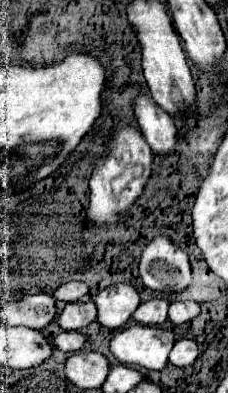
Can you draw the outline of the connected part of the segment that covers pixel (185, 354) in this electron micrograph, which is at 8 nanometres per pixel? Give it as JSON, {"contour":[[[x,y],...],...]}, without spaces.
{"contour":[[[182,338],[174,344],[172,352],[170,352],[170,362],[178,368],[184,368],[184,366],[190,366],[194,364],[198,356],[198,348],[196,348],[196,342],[194,340],[188,340],[188,338]]]}

